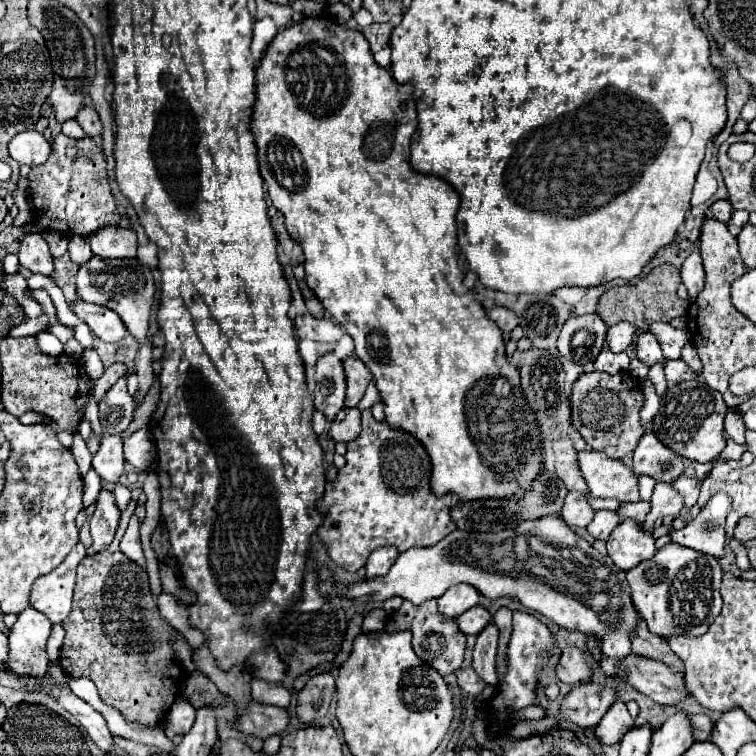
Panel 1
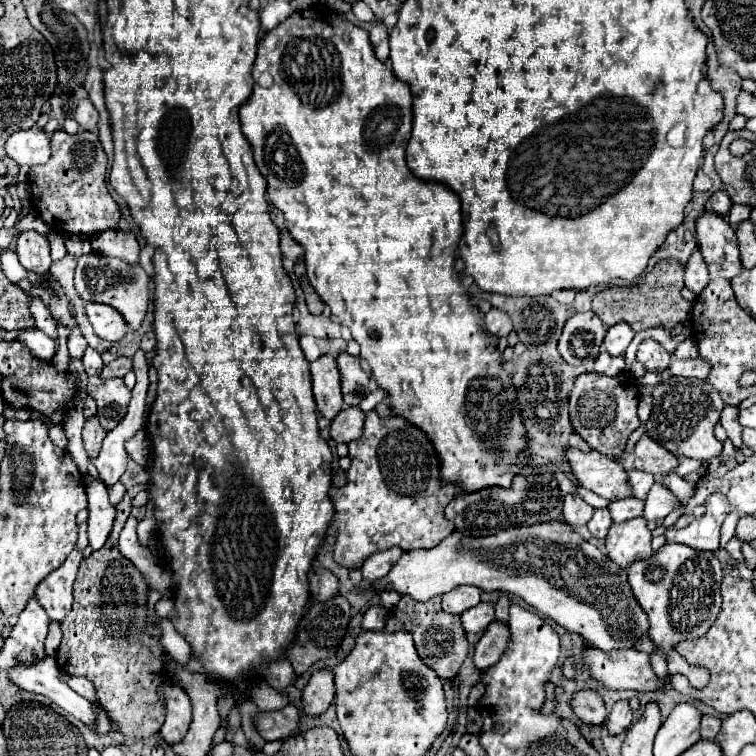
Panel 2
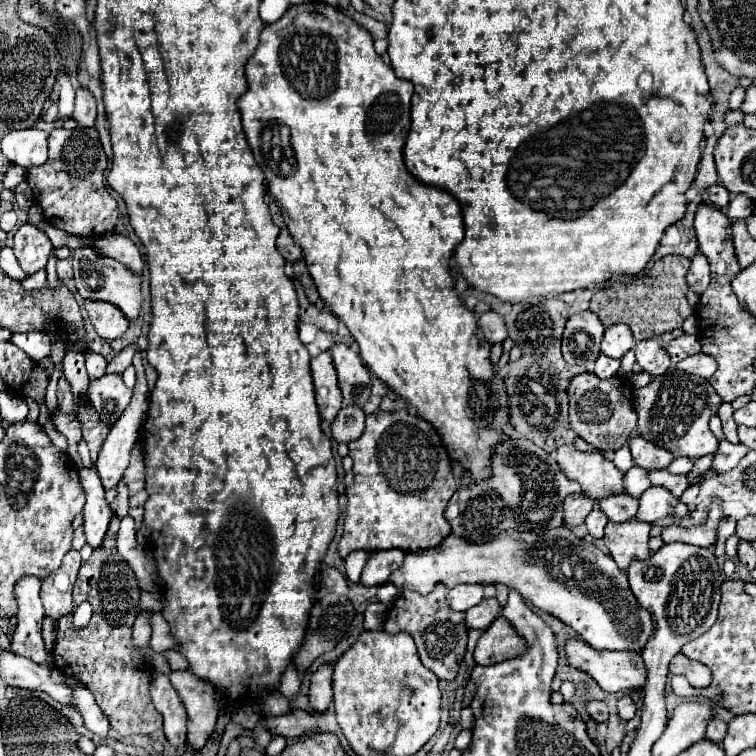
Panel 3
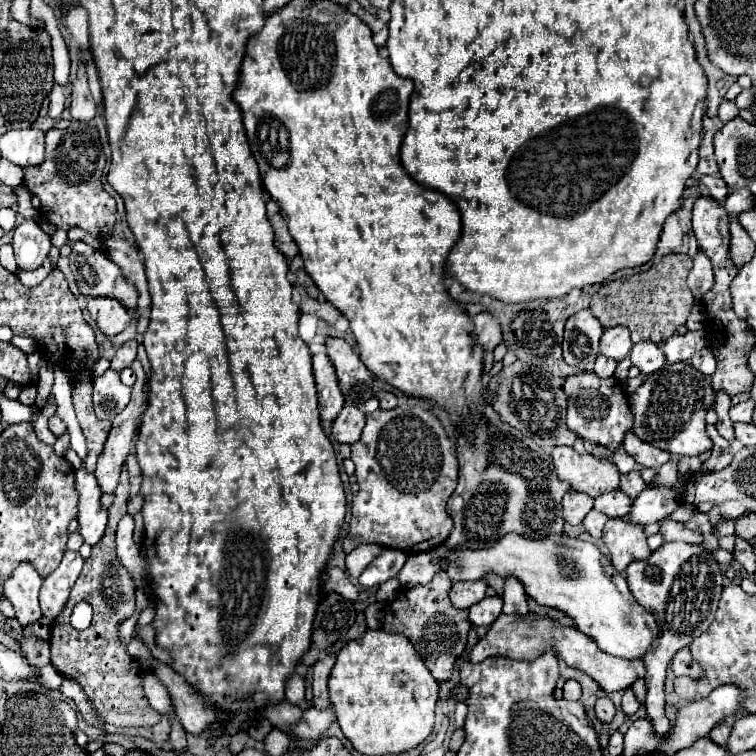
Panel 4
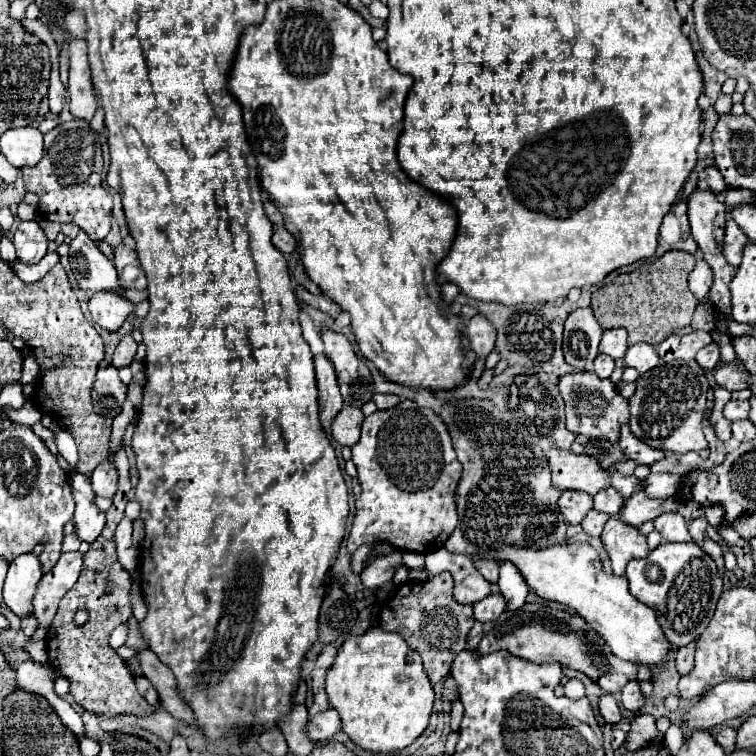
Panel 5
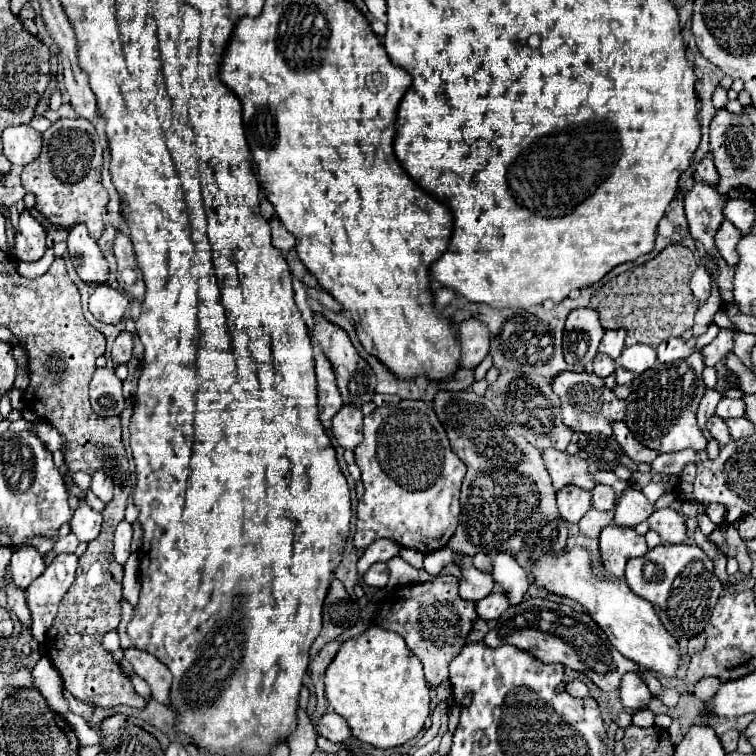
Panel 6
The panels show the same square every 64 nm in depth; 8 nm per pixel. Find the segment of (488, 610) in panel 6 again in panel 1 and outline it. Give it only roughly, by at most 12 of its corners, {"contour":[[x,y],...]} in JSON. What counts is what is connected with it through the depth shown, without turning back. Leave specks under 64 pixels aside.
{"contour":[[474,606],[456,618],[460,632],[476,636],[490,622],[490,612]]}

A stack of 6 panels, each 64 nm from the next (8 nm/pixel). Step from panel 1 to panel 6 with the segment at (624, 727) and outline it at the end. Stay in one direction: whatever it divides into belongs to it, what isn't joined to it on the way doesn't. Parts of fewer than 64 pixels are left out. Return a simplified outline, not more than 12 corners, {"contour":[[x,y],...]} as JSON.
{"contour":[[624,674],[620,696],[624,708],[646,708],[652,698],[644,680]]}

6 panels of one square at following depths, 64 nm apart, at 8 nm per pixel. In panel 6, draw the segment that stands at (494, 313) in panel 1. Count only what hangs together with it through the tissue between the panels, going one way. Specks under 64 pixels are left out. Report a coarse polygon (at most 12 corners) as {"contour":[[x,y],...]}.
{"contour":[[480,320],[458,326],[462,366],[478,366],[488,354],[488,328]]}

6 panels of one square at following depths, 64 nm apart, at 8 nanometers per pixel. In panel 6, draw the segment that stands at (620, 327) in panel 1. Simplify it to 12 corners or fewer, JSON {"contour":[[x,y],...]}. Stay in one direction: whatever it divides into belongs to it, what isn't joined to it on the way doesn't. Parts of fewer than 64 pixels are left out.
{"contour":[[624,328],[606,330],[600,352],[616,360],[624,350]]}

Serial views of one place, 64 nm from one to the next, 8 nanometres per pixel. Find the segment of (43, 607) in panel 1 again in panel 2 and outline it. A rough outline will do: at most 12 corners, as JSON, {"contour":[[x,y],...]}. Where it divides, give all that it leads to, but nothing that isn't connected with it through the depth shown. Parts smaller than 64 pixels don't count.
{"contour":[[80,550],[36,586],[36,600],[50,620],[72,608]]}

